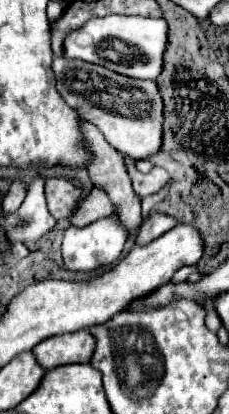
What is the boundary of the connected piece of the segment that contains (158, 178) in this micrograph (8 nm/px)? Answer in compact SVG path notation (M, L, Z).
M125 157L125 163L127 163L127 167L129 167L129 175L131 175L135 193L137 193L139 197L147 197L147 195L157 193L157 191L167 183L167 179L169 179L169 173L167 173L163 167L161 167L161 169L151 169L147 175L141 175L139 171L133 169L135 161L131 161L131 159Z

